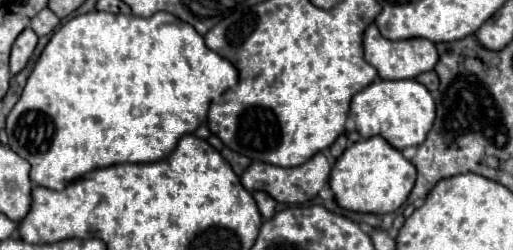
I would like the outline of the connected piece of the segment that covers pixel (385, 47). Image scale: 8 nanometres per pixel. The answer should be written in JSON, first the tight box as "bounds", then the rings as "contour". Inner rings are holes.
{"bounds":[363,24,437,80],"contour":[[[369,24],[363,36],[363,50],[365,50],[365,60],[377,68],[379,76],[383,80],[403,80],[403,78],[415,78],[417,74],[433,70],[437,62],[437,50],[435,44],[425,40],[425,38],[411,38],[411,40],[397,40],[391,42],[383,38],[377,30],[375,24]]]}

